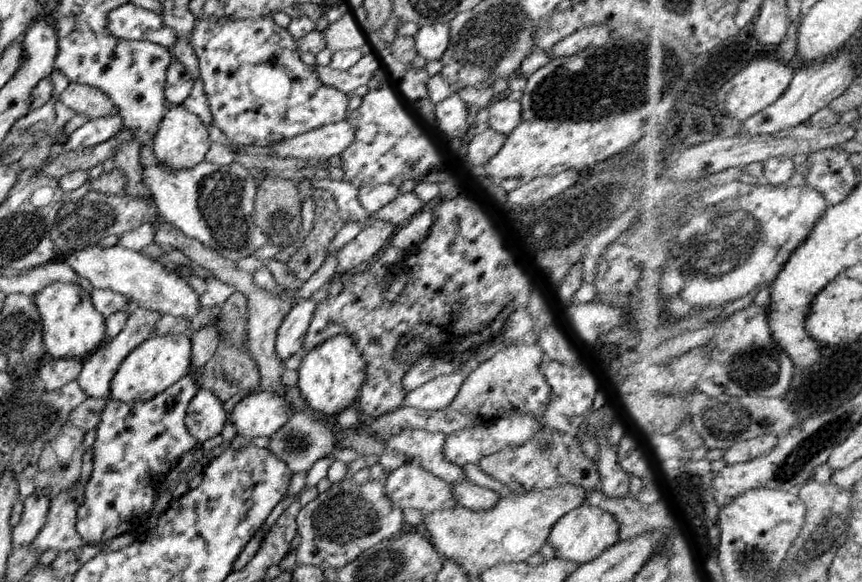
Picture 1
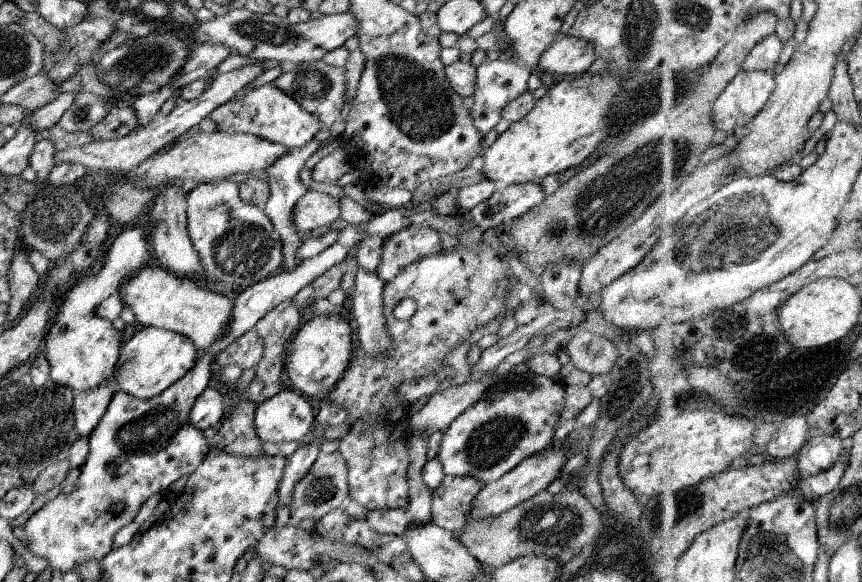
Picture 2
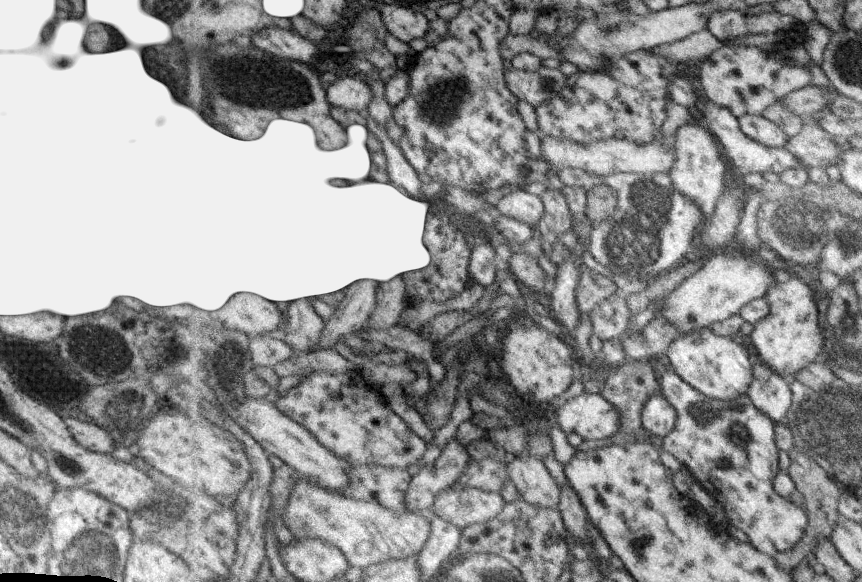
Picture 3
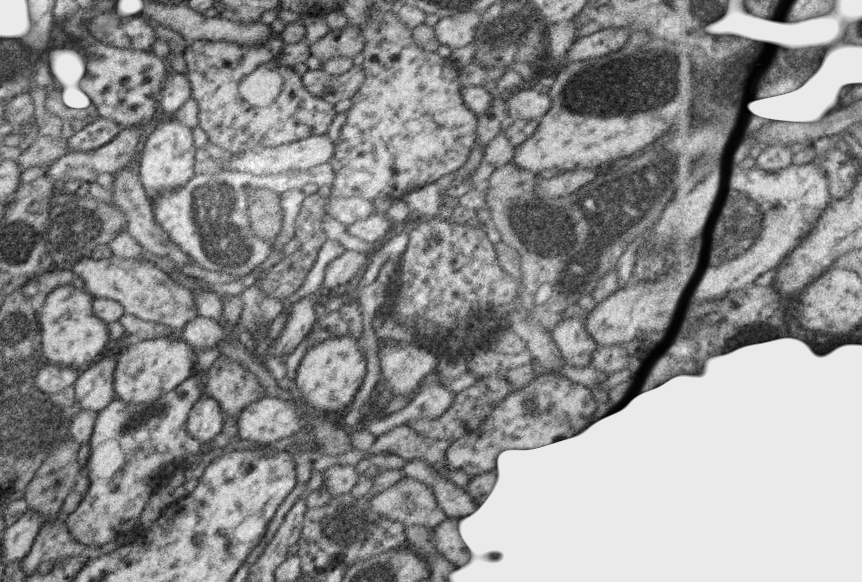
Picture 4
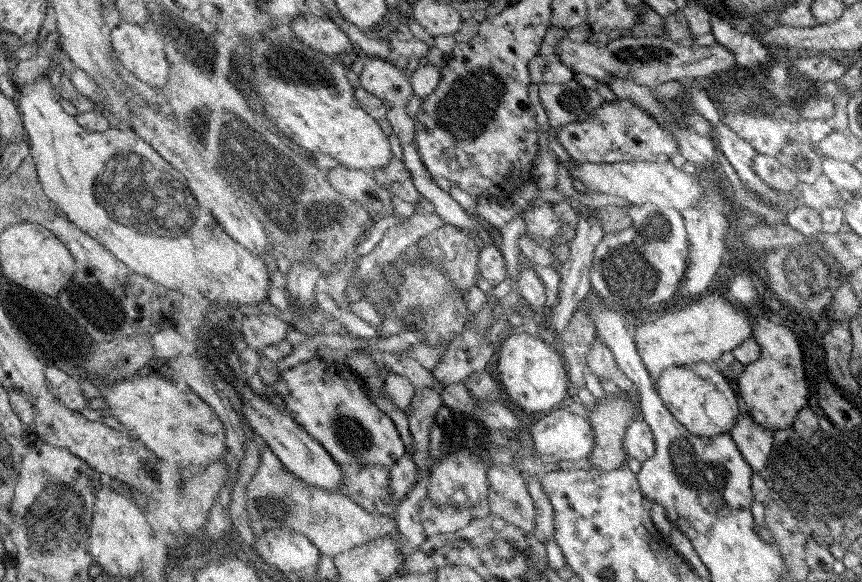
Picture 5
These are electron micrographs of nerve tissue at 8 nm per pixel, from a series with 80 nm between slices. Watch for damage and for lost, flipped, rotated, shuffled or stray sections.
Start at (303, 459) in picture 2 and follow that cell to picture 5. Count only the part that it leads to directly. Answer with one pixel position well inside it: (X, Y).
(544, 528)

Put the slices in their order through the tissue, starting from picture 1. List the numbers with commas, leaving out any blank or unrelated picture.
1, 4, 3, 5, 2

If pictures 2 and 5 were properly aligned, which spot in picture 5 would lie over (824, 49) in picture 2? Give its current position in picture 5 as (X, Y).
(72, 0)

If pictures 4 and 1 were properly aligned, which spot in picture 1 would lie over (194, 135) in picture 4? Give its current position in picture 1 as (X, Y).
(205, 125)

